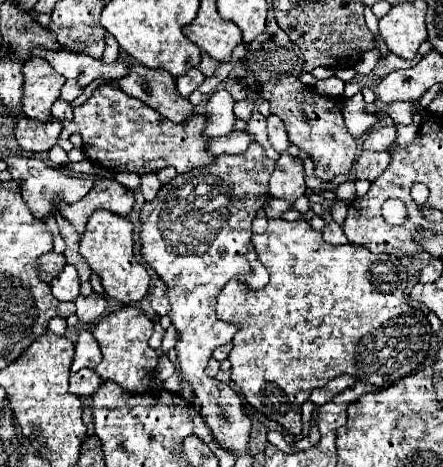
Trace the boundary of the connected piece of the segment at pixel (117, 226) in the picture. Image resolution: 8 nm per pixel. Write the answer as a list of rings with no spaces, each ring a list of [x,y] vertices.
[[[94,211],[86,223],[86,231],[82,235],[80,253],[86,263],[100,275],[106,295],[120,303],[142,301],[148,291],[150,275],[134,257],[134,241],[132,241],[132,223],[126,217],[120,217],[110,211]]]

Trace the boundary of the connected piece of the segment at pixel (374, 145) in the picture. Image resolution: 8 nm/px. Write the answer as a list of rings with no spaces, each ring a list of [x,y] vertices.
[[[394,125],[380,127],[380,129],[374,129],[374,131],[368,133],[368,137],[364,141],[364,149],[370,149],[370,151],[388,151],[388,147],[394,143],[394,139],[396,139]]]

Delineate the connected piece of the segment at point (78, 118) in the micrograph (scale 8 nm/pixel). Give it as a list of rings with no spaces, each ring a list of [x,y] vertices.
[[[100,85],[100,89],[96,89],[84,105],[73,108],[72,121],[61,120],[60,123],[63,126],[62,138],[80,135],[86,157],[94,163],[102,163],[114,173],[158,173],[168,165],[172,165],[178,173],[186,173],[214,161],[214,155],[206,151],[208,139],[202,137],[202,125],[206,125],[204,115],[192,115],[184,123],[172,123],[142,101],[132,99],[110,85]]]

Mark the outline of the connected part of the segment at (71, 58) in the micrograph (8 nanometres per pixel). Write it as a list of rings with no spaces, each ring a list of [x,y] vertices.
[[[42,49],[42,53],[36,53],[36,57],[44,57],[66,79],[76,79],[82,89],[88,87],[96,79],[118,81],[124,77],[124,73],[130,71],[130,65],[124,59],[122,61],[116,59],[114,63],[104,63],[82,53],[70,55],[70,53],[46,51],[46,49]]]

